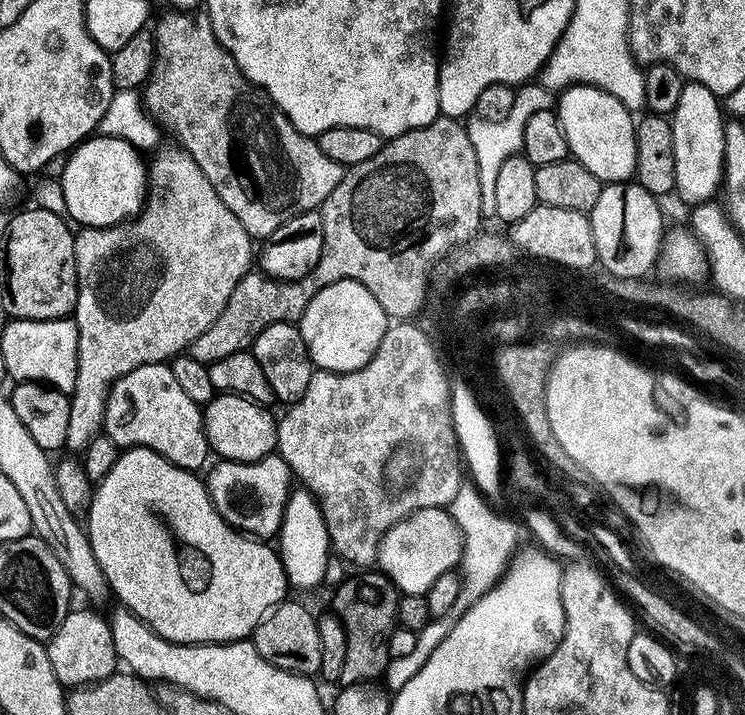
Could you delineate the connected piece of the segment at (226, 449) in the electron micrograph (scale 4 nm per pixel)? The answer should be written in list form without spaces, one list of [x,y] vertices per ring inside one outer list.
[[[222,392],[212,397],[210,403],[203,405],[204,432],[208,435],[208,447],[217,452],[220,460],[237,460],[249,464],[255,460],[263,460],[265,456],[277,451],[276,429],[277,417],[268,413],[269,409],[244,396],[235,396]]]

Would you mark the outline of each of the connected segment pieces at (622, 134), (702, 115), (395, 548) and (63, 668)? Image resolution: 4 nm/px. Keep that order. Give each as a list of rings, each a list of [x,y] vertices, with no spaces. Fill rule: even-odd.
[[[574,84],[563,89],[558,96],[558,115],[560,125],[566,134],[568,151],[590,174],[594,174],[605,182],[628,182],[633,179],[636,170],[636,126],[633,113],[614,94],[606,94],[606,90],[595,88],[589,84]]]
[[[685,83],[678,97],[678,106],[672,111],[674,134],[675,191],[680,192],[688,206],[711,200],[721,191],[724,178],[724,130],[726,116],[721,101],[706,86]],[[721,112],[721,113],[720,113]],[[716,192],[716,193],[715,193]]]
[[[447,507],[423,508],[398,522],[382,538],[378,557],[379,571],[392,579],[403,595],[424,596],[442,578],[459,565],[462,537]]]
[[[91,607],[77,612],[69,611],[62,626],[58,626],[58,630],[53,632],[52,639],[46,644],[50,666],[54,666],[58,682],[69,689],[96,684],[99,680],[111,676],[118,668],[112,625],[94,611]]]

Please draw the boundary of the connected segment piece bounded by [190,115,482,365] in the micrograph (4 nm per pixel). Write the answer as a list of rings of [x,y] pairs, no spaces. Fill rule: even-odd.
[[[439,115],[426,127],[391,137],[373,157],[345,171],[342,182],[330,190],[330,198],[326,198],[318,211],[322,218],[322,258],[318,258],[318,266],[314,266],[306,278],[297,280],[275,280],[259,270],[249,270],[238,286],[234,286],[234,294],[230,294],[230,302],[226,302],[222,314],[218,314],[212,325],[194,338],[190,354],[198,362],[209,365],[218,362],[218,358],[249,351],[266,326],[274,322],[296,324],[304,317],[306,306],[310,306],[318,290],[343,280],[366,286],[390,318],[408,322],[419,316],[425,307],[424,299],[430,296],[432,269],[453,250],[472,240],[482,228],[478,160],[465,125],[457,117]]]

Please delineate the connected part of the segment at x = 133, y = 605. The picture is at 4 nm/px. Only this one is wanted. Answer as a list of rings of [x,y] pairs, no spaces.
[[[129,448],[121,451],[118,462],[114,462],[110,474],[103,476],[95,485],[92,505],[89,506],[86,515],[86,531],[90,546],[94,550],[94,558],[98,558],[98,566],[102,566],[102,574],[108,579],[111,595],[117,596],[120,599],[117,601],[123,607],[152,627],[163,640],[170,640],[173,644],[227,644],[233,640],[251,637],[260,621],[287,597],[284,595],[290,592],[290,585],[279,551],[273,545],[271,548],[268,545],[271,543],[263,539],[230,527],[222,518],[222,514],[218,514],[218,510],[212,507],[207,483],[196,476],[199,475],[195,471],[179,468],[177,464],[172,464],[165,456],[149,448]]]

